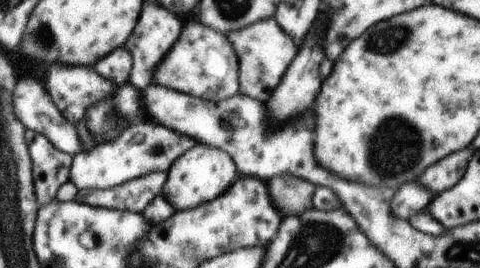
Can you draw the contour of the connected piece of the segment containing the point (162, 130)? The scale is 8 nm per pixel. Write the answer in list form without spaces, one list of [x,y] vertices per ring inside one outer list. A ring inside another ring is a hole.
[[[147,119],[141,124],[129,125],[110,142],[96,144],[91,151],[72,156],[70,180],[78,190],[106,190],[153,172],[168,172],[173,162],[196,143],[199,142],[191,137]]]

